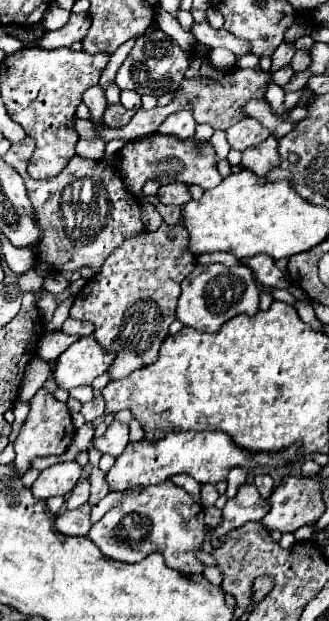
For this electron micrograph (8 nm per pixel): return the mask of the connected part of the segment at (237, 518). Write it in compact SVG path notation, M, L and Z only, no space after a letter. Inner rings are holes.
M245 483L239 487L237 495L227 499L227 505L223 507L223 517L219 527L215 529L215 535L221 537L231 529L237 529L245 525L247 521L261 521L269 511L267 501L257 493L257 487L253 483Z

